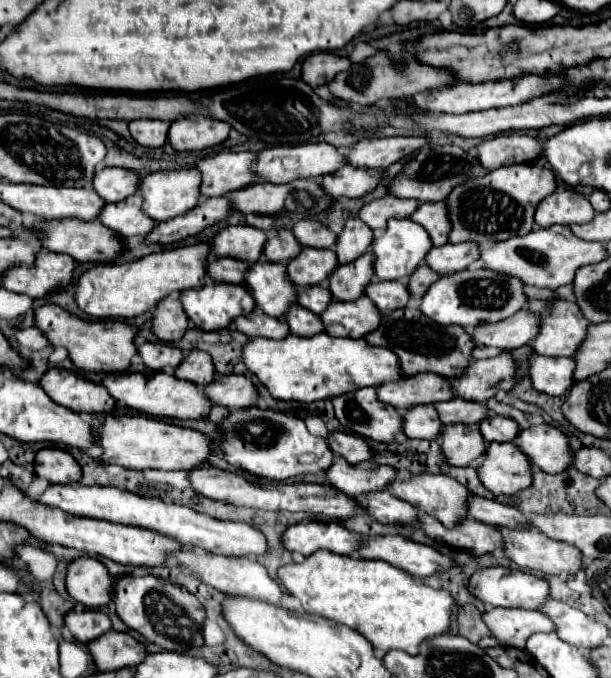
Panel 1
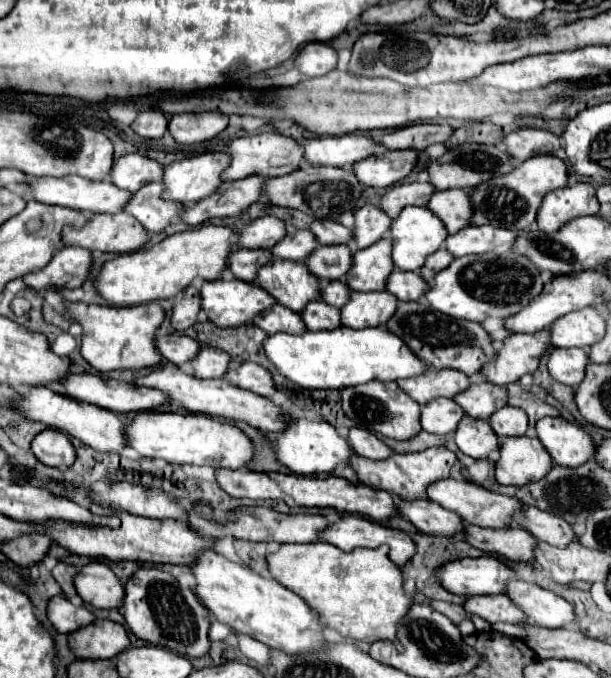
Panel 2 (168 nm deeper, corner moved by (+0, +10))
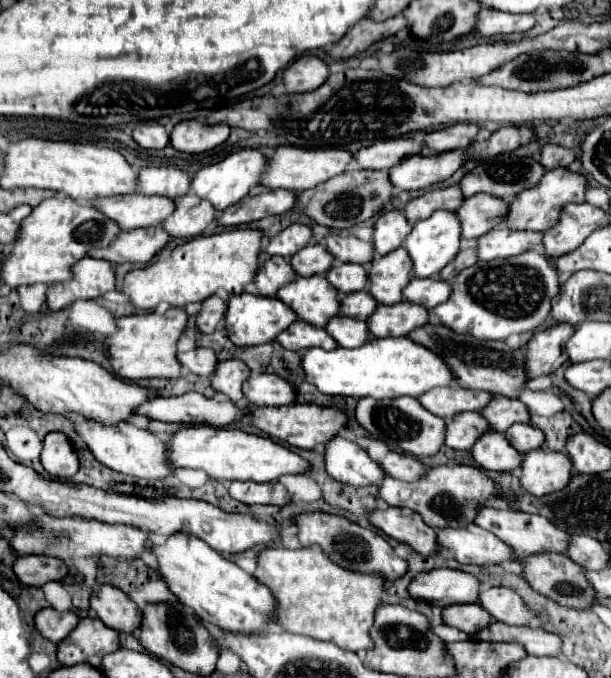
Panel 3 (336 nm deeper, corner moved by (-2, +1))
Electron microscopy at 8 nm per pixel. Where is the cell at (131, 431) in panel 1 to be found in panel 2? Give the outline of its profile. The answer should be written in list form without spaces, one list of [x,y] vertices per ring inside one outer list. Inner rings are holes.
[[[136,412],[126,424],[126,446],[144,458],[160,458],[170,464],[194,464],[212,468],[242,468],[252,460],[252,444],[232,424],[222,424],[204,414]]]

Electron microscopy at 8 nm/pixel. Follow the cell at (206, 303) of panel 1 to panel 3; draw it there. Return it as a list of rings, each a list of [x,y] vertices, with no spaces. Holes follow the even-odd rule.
[[[242,293],[242,295],[234,295],[228,299],[226,331],[234,345],[254,347],[254,345],[264,345],[264,343],[274,341],[276,335],[280,331],[288,329],[296,319],[298,319],[298,315],[276,297],[256,297],[250,293]]]

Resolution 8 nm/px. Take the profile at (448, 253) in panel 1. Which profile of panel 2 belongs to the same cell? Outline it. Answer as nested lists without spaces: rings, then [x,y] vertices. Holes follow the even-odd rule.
[[[466,226],[460,232],[448,236],[444,240],[444,248],[454,258],[460,258],[460,256],[466,256],[466,254],[484,254],[484,252],[490,252],[498,246],[512,244],[514,236],[516,236],[514,232],[494,228],[494,226],[482,226],[482,228]]]

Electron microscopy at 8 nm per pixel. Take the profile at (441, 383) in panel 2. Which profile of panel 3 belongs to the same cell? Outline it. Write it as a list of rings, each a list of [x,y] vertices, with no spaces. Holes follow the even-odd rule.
[[[450,385],[448,389],[432,389],[418,397],[418,401],[434,415],[452,419],[456,413],[464,411],[482,411],[484,405],[488,405],[494,399],[488,391],[470,391],[462,389],[458,385]]]

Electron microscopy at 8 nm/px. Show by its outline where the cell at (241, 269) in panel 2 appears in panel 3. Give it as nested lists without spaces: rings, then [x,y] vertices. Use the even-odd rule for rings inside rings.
[[[274,255],[270,259],[266,259],[254,279],[260,295],[264,297],[276,297],[278,289],[292,283],[296,279],[296,271],[292,269],[292,265],[288,263],[288,259]]]

